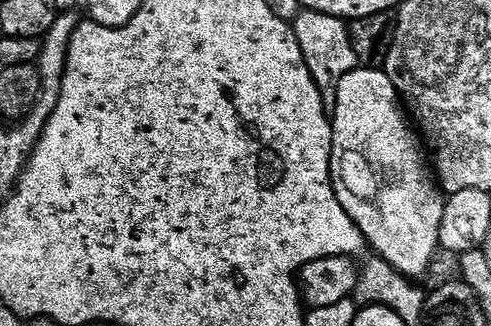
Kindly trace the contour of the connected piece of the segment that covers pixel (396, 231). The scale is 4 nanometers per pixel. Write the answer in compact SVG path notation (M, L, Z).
M359 68L348 72L344 80L340 80L337 88L338 95L332 106L332 125L334 127L334 147L332 148L332 164L330 165L330 178L334 182L334 191L348 216L360 228L360 232L365 236L369 249L377 257L382 258L393 270L399 270L405 278L419 280L430 270L430 265L434 262L434 253L439 253L440 239L442 236L442 221L446 211L446 198L431 163L428 161L427 151L424 149L423 139L419 131L412 125L407 111L400 105L400 95L398 89L392 84L392 80L386 75L385 69L382 68Z

